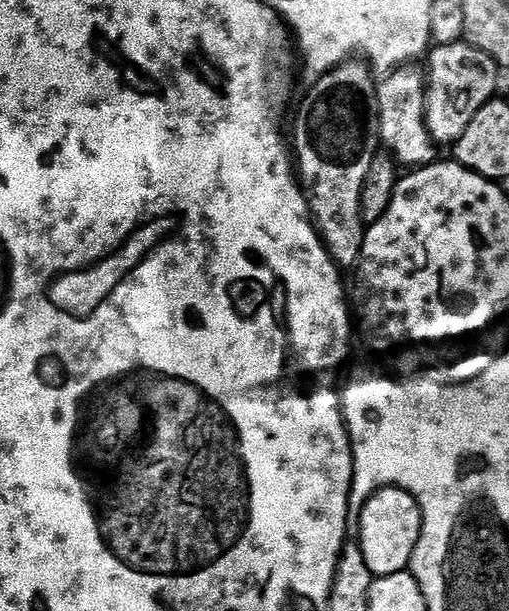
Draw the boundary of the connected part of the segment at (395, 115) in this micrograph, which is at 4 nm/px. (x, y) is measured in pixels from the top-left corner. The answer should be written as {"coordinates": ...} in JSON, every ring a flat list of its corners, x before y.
{"coordinates":[[397,66,392,69,393,73,386,78,385,81,378,83,375,88,377,92,377,134,375,136,381,139,381,144,398,160,401,164,409,164,405,166,424,166,434,163,438,159,438,145,433,143,429,137,429,131,425,126,425,92,424,81,420,71,417,72,413,66]]}

